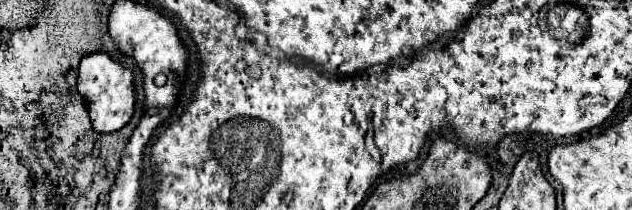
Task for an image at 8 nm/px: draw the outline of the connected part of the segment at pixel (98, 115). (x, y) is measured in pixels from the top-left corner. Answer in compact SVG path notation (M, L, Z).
M92 53L80 61L76 87L82 99L86 101L92 127L98 133L114 133L130 121L134 113L134 77L128 69L124 69L106 53Z

